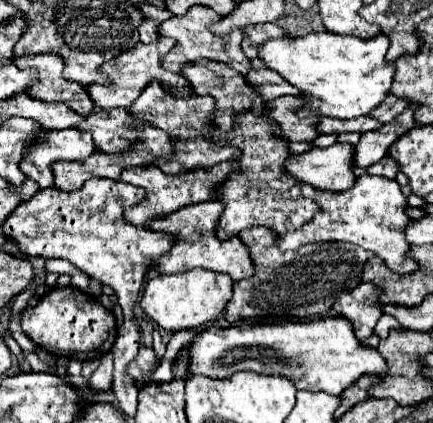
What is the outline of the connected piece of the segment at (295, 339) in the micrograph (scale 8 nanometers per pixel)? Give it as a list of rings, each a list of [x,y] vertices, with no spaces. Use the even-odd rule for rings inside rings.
[[[322,317],[308,323],[278,323],[278,325],[242,325],[242,327],[208,327],[200,331],[196,341],[190,343],[190,377],[206,375],[212,379],[224,379],[236,371],[254,371],[264,375],[278,375],[290,379],[298,389],[324,391],[328,395],[342,395],[360,375],[384,375],[386,361],[374,347],[360,345],[352,323],[344,317]]]

